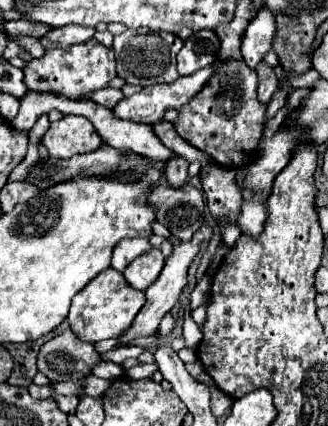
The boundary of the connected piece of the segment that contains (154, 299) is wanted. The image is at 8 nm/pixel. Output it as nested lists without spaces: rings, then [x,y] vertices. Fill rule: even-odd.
[[[204,224],[204,226],[198,230],[198,234],[194,234],[194,238],[192,238],[190,242],[178,242],[178,244],[172,246],[172,254],[166,258],[166,264],[164,264],[162,274],[158,276],[158,282],[154,282],[154,286],[150,286],[150,290],[146,290],[146,304],[144,304],[144,308],[138,312],[138,316],[136,316],[134,324],[130,326],[130,330],[120,338],[120,346],[124,346],[124,344],[126,344],[128,340],[132,340],[132,338],[156,334],[160,320],[164,318],[166,312],[172,310],[172,306],[176,304],[176,300],[178,300],[178,296],[180,296],[180,292],[182,292],[182,288],[186,286],[186,272],[188,272],[190,262],[192,262],[194,256],[200,252],[200,244],[206,242],[206,240],[210,240],[210,236],[212,236],[212,226],[210,226],[210,224]]]

